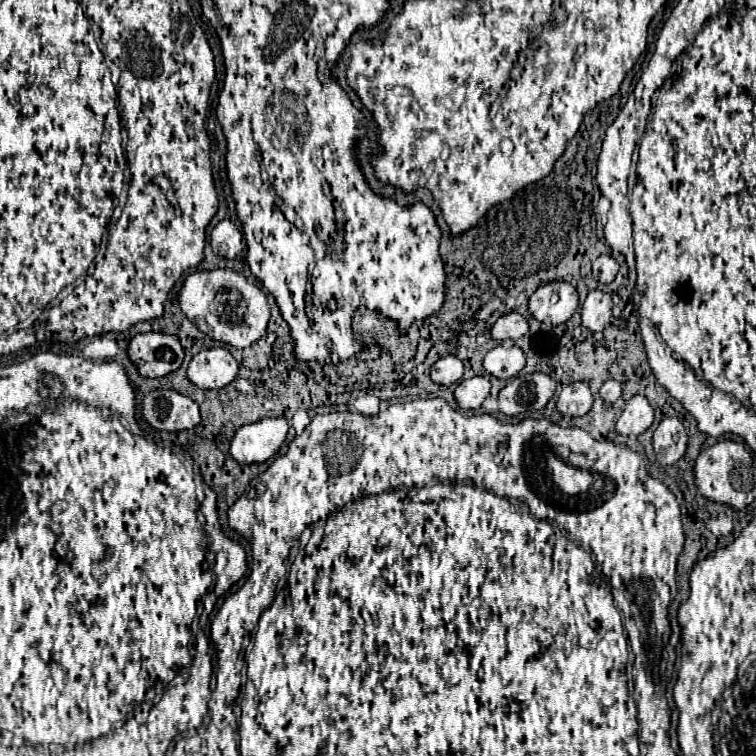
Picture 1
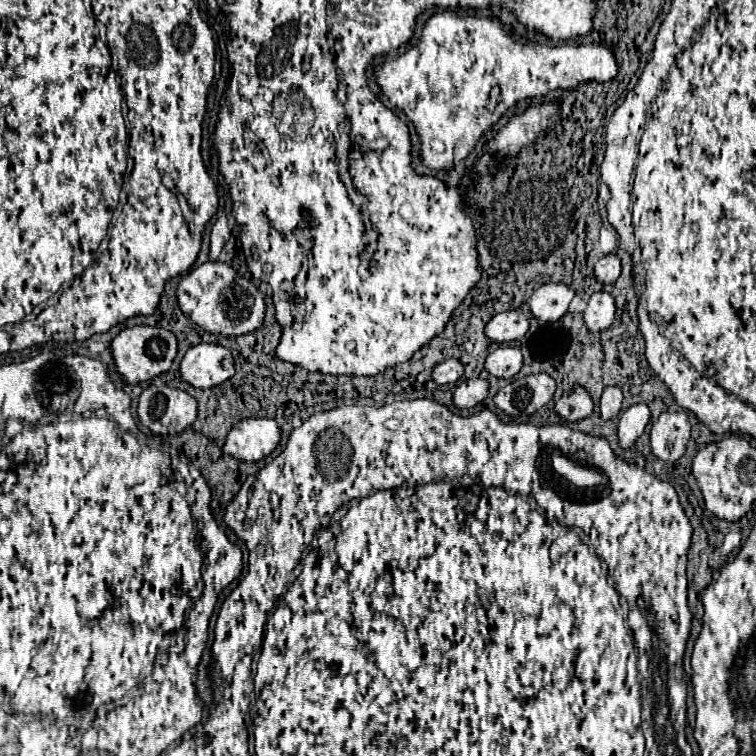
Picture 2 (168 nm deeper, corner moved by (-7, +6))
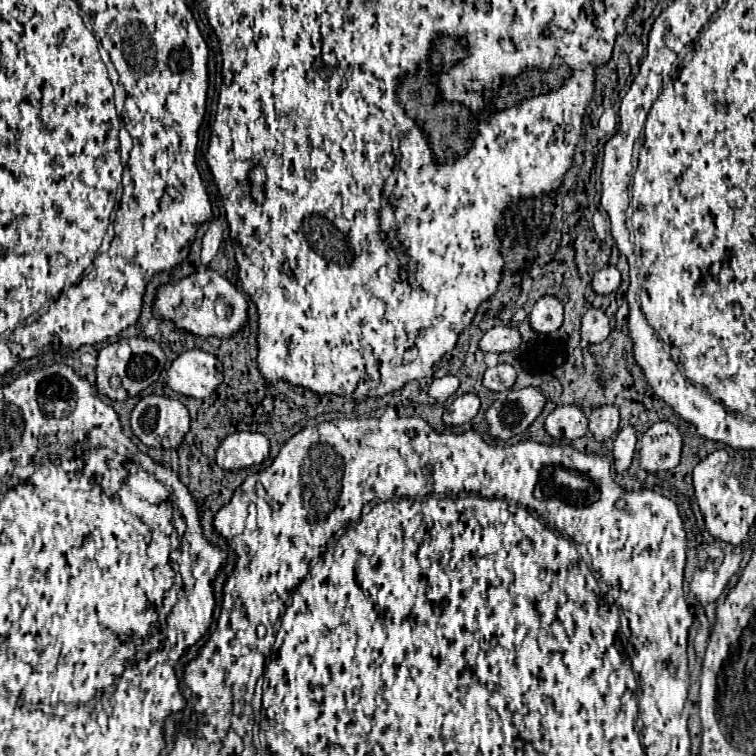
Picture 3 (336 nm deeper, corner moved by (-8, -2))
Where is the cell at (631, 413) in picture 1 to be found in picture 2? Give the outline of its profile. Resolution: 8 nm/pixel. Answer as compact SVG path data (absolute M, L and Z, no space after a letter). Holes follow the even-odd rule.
M639 402L627 408L617 424L617 434L619 434L619 444L621 448L631 448L633 442L643 434L647 422L651 418L651 410L647 404Z

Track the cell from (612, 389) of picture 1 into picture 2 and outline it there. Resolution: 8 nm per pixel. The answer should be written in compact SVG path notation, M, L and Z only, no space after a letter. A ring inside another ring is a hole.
M607 386L603 390L601 402L599 402L599 410L601 410L601 418L609 420L615 418L621 410L621 402L623 402L623 392L619 386Z

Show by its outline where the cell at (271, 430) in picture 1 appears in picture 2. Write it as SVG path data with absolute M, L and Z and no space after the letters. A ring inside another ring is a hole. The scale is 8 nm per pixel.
M247 418L227 434L223 452L245 462L267 458L281 440L281 428L273 418Z

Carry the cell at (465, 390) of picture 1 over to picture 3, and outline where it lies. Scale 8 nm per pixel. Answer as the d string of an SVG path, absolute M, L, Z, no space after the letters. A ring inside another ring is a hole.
M464 394L460 398L456 398L442 414L442 422L446 426L462 426L468 420L472 420L476 416L480 408L480 400L476 394Z

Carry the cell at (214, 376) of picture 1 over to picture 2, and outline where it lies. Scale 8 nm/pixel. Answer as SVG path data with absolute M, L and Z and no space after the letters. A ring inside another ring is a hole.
M197 344L187 350L181 362L181 376L195 388L213 388L235 374L231 350L221 344Z

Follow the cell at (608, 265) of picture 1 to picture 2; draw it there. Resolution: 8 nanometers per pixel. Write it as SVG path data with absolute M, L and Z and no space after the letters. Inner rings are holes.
M607 254L595 264L595 276L601 284L611 284L621 274L621 260L617 254Z

